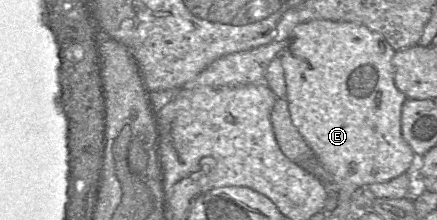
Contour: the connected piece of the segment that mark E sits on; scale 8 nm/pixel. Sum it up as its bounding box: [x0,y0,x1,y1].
[277,20,417,201]

